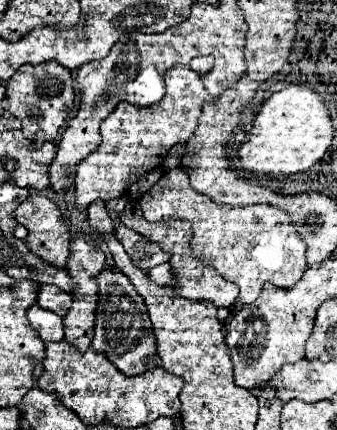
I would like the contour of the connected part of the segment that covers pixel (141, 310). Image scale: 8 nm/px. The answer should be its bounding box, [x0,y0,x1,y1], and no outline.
[93,271,157,375]

